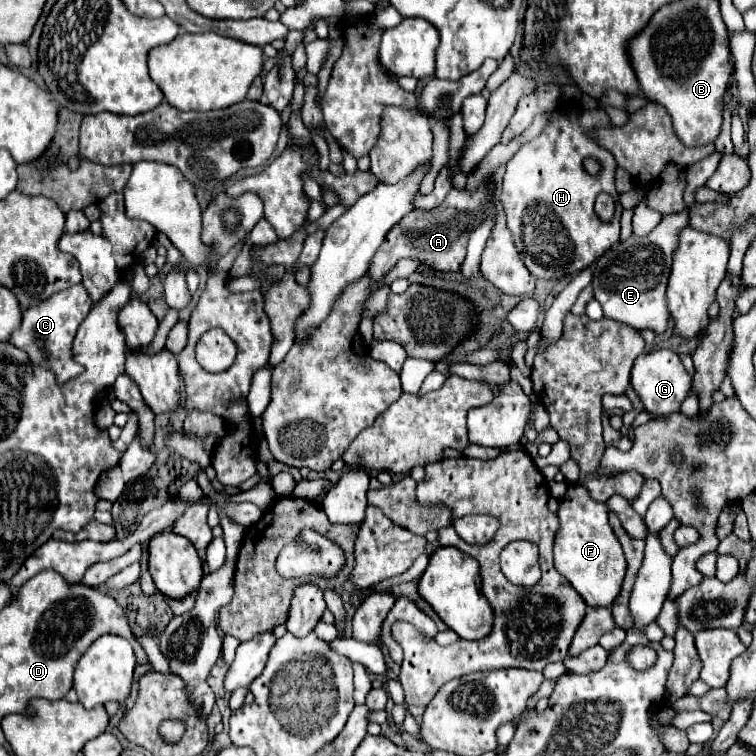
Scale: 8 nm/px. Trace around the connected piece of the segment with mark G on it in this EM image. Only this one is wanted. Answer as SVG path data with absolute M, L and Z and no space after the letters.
M667 349L651 351L635 359L635 365L631 369L631 387L637 391L643 403L643 409L649 415L653 415L653 419L659 419L659 417L667 417L681 411L681 403L691 391L691 377L685 371L677 353L667 351Z

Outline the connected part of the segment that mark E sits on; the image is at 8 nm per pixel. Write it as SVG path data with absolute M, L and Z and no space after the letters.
M687 209L679 215L667 215L663 221L643 237L631 235L617 247L607 251L593 267L593 293L601 303L605 317L621 321L633 329L651 329L655 335L665 333L669 313L665 307L665 289L671 273L675 249L679 247L679 233L689 223Z

